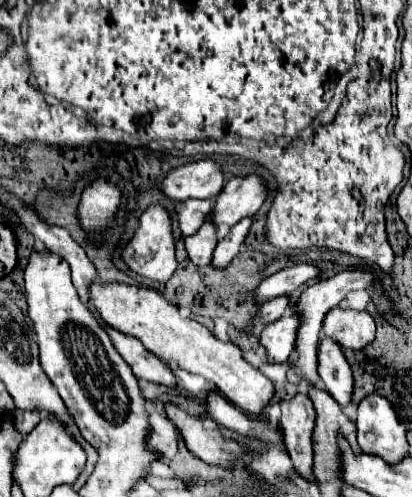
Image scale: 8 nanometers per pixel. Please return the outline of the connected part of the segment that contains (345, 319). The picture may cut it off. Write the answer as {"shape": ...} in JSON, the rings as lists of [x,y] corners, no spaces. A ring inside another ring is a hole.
{"shape":[[[334,307],[326,315],[322,331],[324,335],[336,339],[344,349],[358,351],[374,341],[376,325],[368,311]]]}

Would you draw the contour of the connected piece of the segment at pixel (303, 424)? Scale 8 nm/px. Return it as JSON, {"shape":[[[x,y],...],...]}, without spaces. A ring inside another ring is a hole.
{"shape":[[[296,393],[292,399],[280,401],[282,419],[280,425],[284,429],[284,443],[294,461],[296,471],[306,481],[312,479],[312,431],[316,423],[316,411],[306,393]]]}

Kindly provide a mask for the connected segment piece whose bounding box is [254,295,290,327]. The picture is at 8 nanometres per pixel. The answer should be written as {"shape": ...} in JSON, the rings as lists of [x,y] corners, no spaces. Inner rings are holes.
{"shape":[[[280,295],[276,299],[270,299],[270,301],[262,303],[262,307],[258,311],[258,317],[254,319],[254,325],[262,327],[266,323],[272,323],[272,321],[280,319],[286,313],[288,305],[290,305],[290,297],[288,295]]]}

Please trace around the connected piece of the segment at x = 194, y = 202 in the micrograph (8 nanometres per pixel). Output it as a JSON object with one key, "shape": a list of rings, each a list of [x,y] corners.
{"shape":[[[188,199],[176,203],[176,215],[178,215],[182,235],[196,233],[210,217],[212,207],[214,207],[212,199]]]}

